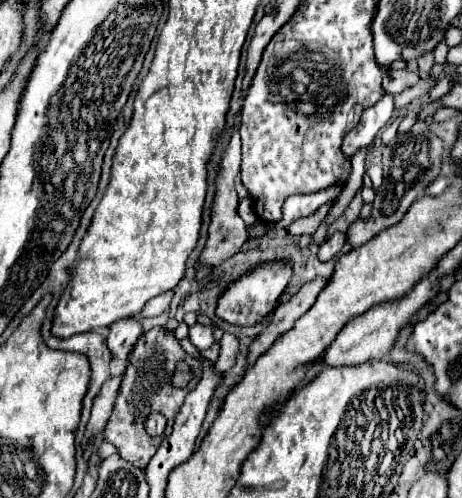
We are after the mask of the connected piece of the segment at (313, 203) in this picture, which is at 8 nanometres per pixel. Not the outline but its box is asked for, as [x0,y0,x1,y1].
[274,186,342,228]

